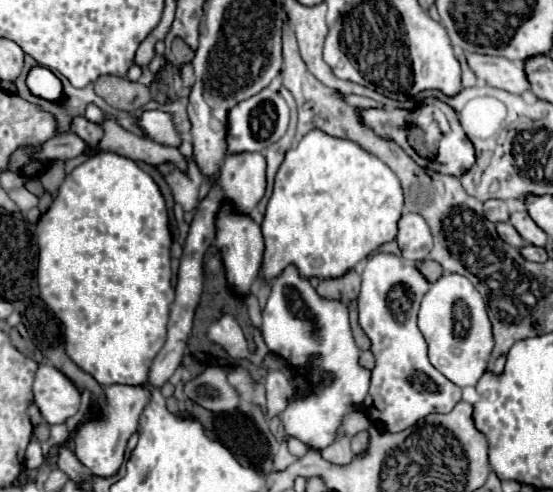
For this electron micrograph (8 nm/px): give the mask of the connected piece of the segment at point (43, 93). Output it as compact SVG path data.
M37 66L29 72L27 76L27 86L33 94L41 96L41 98L47 98L47 100L61 100L63 98L63 90L61 90L61 82L59 78L43 68L43 66Z

